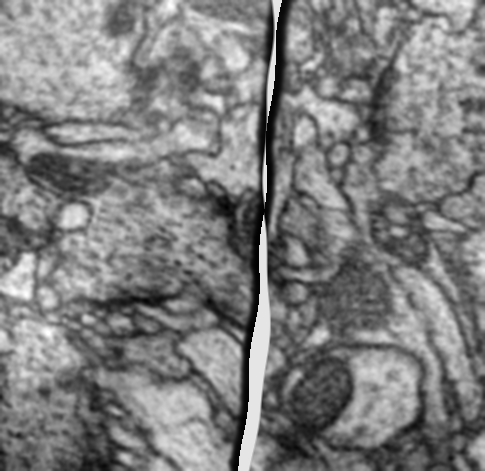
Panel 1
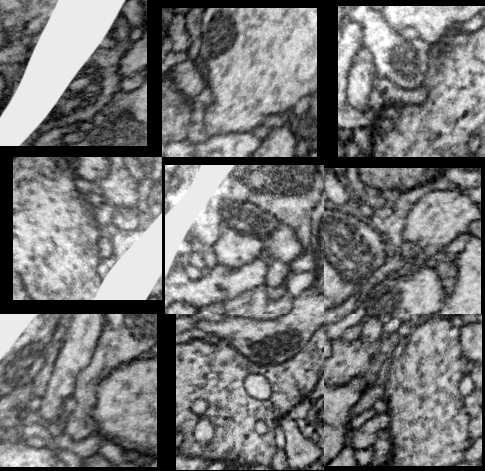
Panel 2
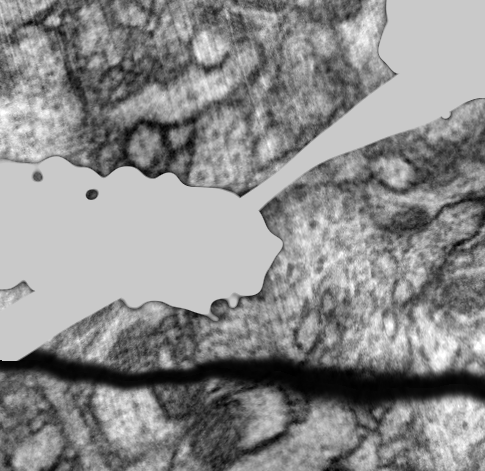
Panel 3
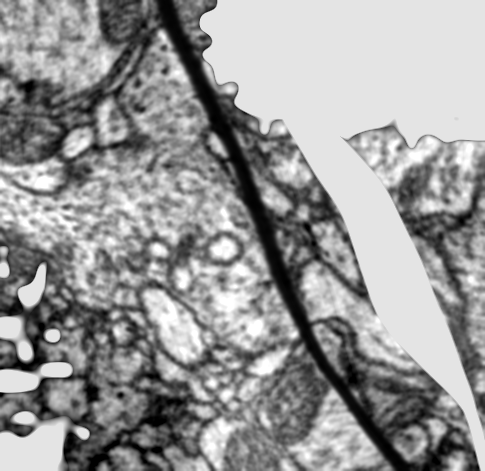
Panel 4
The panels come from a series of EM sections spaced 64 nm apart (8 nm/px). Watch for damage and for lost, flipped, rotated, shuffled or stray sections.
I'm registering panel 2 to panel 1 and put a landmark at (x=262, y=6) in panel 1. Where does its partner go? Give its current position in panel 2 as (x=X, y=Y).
(x=261, y=176)

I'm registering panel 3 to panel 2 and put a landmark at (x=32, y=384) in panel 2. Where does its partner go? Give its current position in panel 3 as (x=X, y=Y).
(x=34, y=378)

